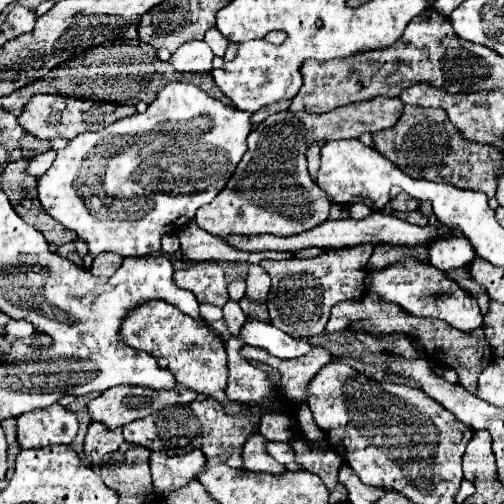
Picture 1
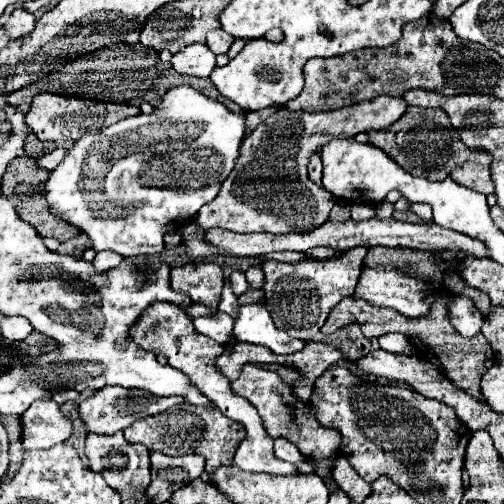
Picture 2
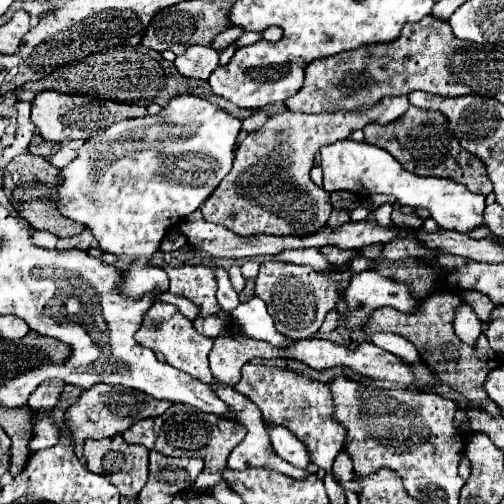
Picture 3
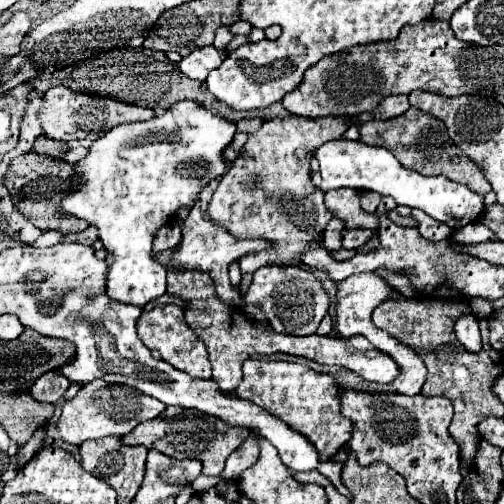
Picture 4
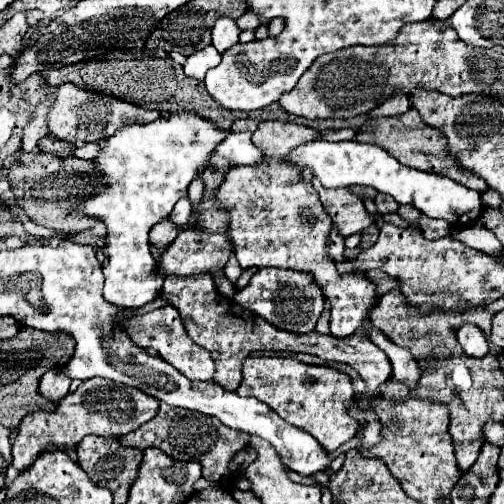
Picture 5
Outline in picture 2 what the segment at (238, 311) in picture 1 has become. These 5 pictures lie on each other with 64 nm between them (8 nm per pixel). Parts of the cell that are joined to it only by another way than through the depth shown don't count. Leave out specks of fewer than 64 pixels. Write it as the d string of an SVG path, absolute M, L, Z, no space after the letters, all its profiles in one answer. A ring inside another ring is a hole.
M224 277L222 302L220 302L218 310L220 310L220 312L226 312L226 314L232 316L232 318L238 316L238 298L232 294L232 290L230 290L230 280L227 277Z

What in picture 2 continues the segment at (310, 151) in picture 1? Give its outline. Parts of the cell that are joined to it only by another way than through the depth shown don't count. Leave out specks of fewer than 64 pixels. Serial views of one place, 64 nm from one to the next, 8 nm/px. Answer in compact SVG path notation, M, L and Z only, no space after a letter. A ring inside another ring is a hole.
M312 154L312 156L310 156L308 174L310 174L310 178L312 178L312 180L320 180L320 176L322 176L322 162L320 162L320 154Z

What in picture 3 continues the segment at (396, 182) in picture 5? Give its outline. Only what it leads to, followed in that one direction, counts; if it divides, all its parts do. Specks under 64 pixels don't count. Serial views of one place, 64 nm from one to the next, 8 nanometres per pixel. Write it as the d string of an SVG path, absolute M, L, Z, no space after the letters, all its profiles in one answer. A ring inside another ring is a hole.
M338 140L324 146L322 150L322 170L324 170L324 190L326 192L352 192L360 198L370 194L394 194L400 204L412 208L428 208L438 228L472 232L484 226L484 196L470 192L464 184L448 178L422 178L400 166L400 162L378 146L354 140Z

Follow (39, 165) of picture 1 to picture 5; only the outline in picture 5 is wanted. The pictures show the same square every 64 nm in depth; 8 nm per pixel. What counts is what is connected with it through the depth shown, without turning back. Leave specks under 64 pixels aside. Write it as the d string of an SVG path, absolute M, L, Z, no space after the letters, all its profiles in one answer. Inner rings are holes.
M90 142L90 144L80 144L80 146L74 150L74 154L72 154L72 156L76 156L76 158L86 158L86 160L92 160L92 158L96 156L96 152L100 152L98 144L96 144L96 142Z

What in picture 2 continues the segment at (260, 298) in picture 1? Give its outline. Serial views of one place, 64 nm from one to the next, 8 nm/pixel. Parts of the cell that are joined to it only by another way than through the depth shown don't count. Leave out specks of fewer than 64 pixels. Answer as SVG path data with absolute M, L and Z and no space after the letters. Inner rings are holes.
M250 266L250 268L248 268L248 272L246 272L246 280L248 280L250 288L262 288L264 279L260 279L260 277L263 278L263 274L259 271L259 268L257 266Z

